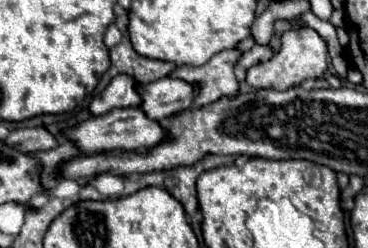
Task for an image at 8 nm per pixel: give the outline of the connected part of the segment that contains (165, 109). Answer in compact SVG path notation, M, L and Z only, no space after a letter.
M171 77L139 85L137 91L141 97L139 107L143 109L143 113L147 113L147 117L155 121L167 121L171 115L189 109L197 93L195 85Z

